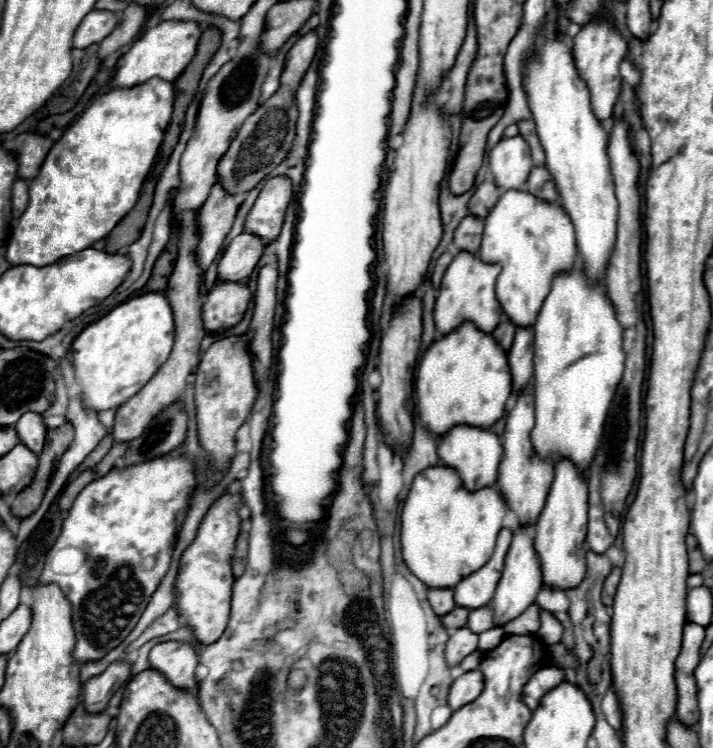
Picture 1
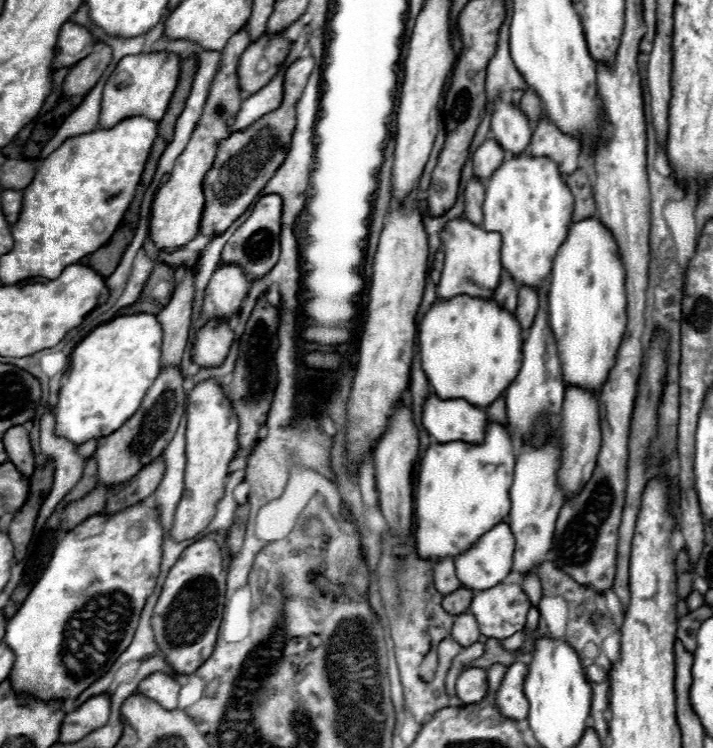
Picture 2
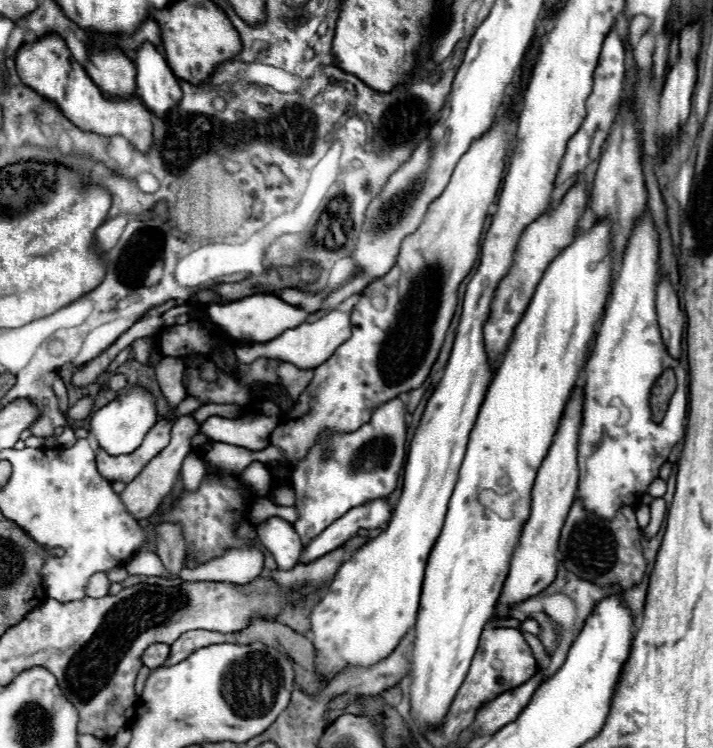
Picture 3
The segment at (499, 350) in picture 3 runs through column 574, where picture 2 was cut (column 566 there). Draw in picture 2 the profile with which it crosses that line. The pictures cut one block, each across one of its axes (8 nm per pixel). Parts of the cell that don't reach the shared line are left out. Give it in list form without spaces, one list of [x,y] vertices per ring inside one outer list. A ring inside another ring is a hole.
[[[528,154],[506,156],[486,182],[484,228],[502,234],[502,266],[520,284],[538,288],[550,274],[552,260],[568,236],[574,198],[550,158]]]

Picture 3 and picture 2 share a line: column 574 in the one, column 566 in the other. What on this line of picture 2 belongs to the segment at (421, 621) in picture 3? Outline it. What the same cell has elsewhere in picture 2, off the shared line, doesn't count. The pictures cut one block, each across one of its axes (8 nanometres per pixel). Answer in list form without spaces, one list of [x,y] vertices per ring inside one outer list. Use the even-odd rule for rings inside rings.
[[[596,218],[570,224],[566,242],[558,248],[550,274],[550,328],[558,342],[562,374],[568,386],[600,392],[606,382],[618,342],[626,332],[626,272],[618,258],[618,244],[610,230]]]

